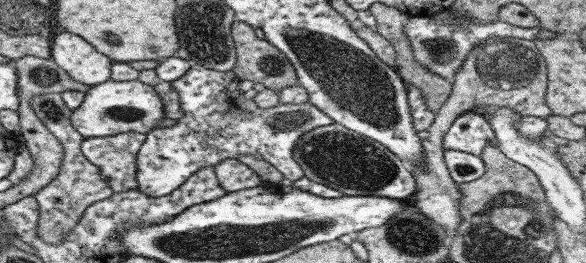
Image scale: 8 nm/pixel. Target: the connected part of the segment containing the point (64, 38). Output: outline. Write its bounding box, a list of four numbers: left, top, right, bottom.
[51,32,114,86]

